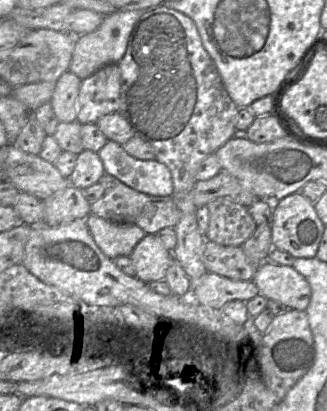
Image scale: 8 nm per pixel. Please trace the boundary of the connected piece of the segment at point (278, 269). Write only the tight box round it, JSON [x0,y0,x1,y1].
[252,261,310,311]

